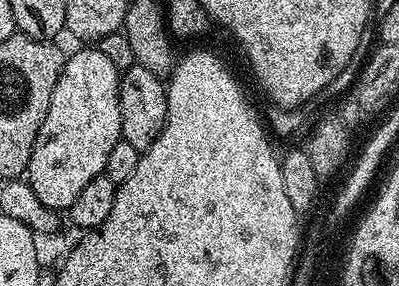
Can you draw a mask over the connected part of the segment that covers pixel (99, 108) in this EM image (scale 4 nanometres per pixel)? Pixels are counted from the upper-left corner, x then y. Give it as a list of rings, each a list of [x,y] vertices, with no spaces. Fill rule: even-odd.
[[[83,46],[80,52],[66,57],[63,69],[57,78],[57,86],[53,86],[53,98],[49,98],[49,110],[45,114],[45,122],[41,122],[41,130],[33,142],[33,154],[29,158],[29,166],[25,173],[28,186],[41,198],[47,208],[70,210],[73,202],[93,182],[93,178],[103,175],[105,162],[109,162],[109,153],[122,137],[121,106],[119,105],[120,69],[102,52],[99,46]]]

